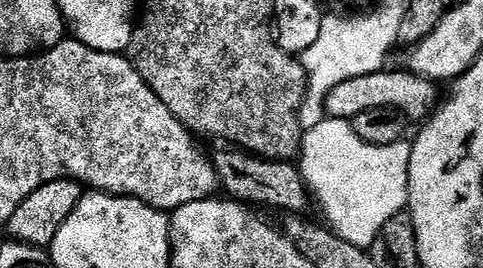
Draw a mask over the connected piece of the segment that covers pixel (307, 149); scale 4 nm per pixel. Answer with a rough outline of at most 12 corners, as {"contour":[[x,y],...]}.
{"contour":[[328,117],[298,168],[327,227],[368,251],[405,212],[411,140]]}

